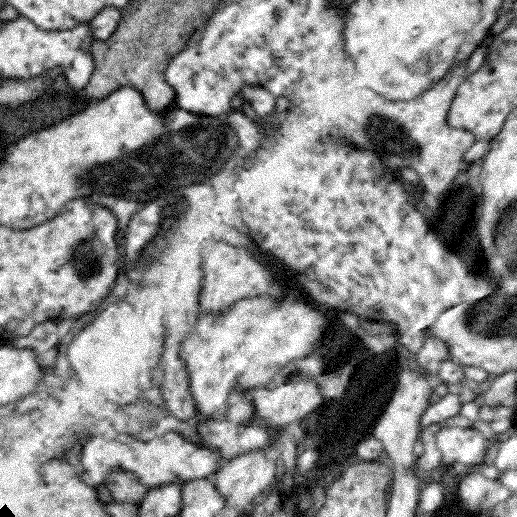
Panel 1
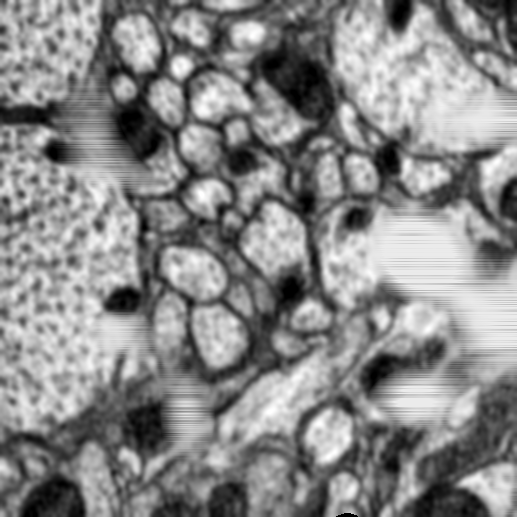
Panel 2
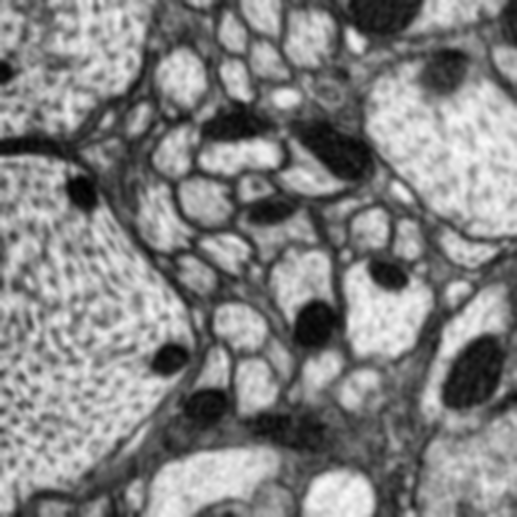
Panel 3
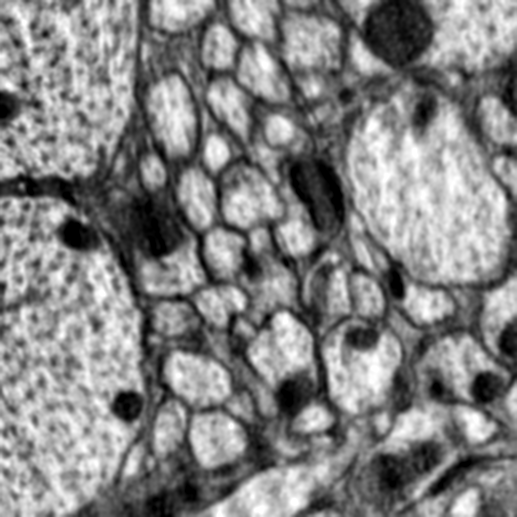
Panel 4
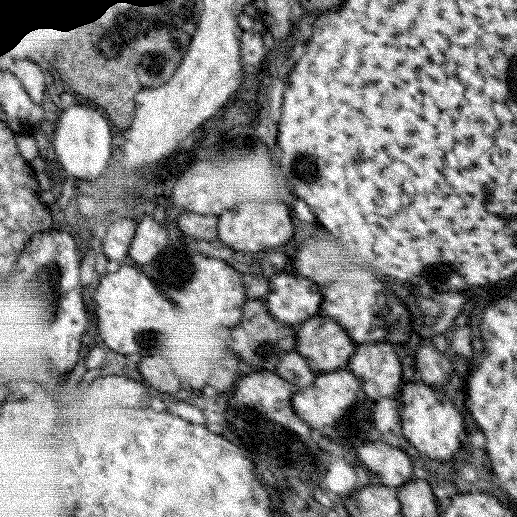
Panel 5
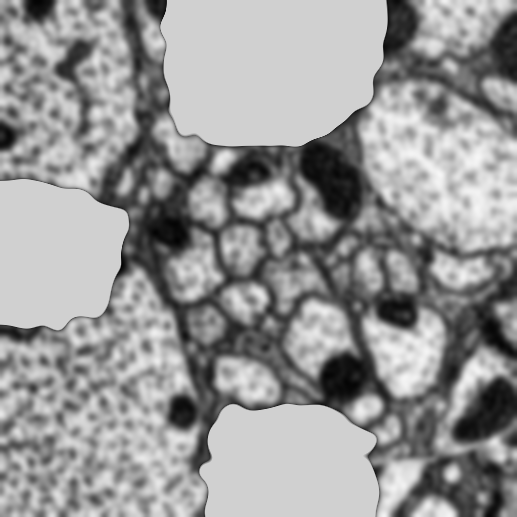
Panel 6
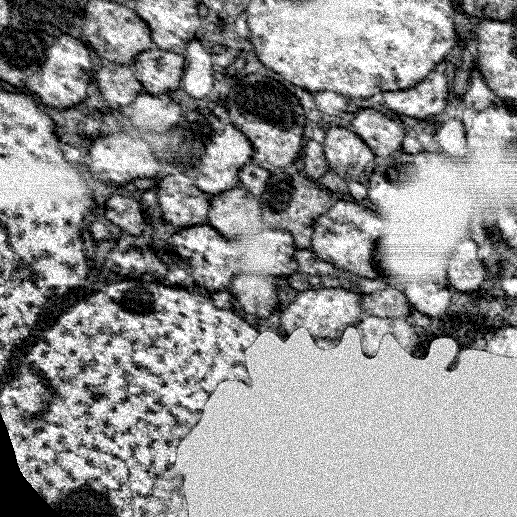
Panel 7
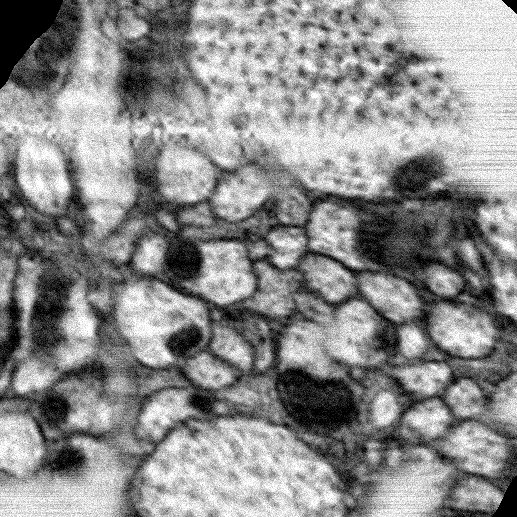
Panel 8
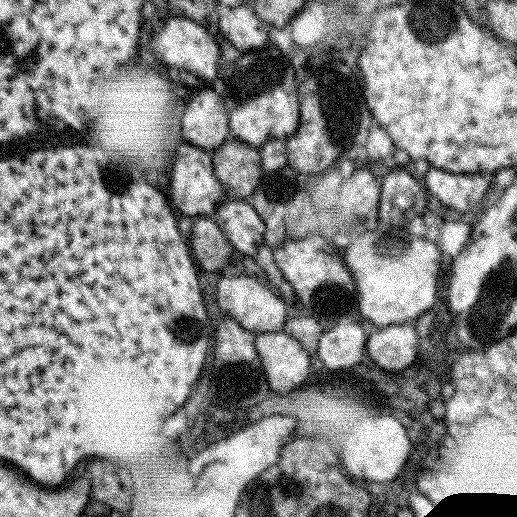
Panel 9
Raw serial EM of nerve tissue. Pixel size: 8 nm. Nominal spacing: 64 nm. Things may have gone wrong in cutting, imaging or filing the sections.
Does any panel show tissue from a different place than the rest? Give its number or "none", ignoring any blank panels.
1

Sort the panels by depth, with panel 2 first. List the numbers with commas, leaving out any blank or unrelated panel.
2, 4, 8, 6, 5, 3, 7, 9

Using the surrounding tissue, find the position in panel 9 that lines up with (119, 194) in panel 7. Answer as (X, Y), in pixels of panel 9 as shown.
(159, 72)

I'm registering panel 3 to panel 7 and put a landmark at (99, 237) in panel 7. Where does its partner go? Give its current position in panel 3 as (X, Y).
(103, 125)

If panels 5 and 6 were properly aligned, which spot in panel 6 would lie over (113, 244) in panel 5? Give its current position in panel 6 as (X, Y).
(396, 429)

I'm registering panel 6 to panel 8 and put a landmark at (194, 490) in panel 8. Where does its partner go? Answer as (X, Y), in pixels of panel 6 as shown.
(490, 194)

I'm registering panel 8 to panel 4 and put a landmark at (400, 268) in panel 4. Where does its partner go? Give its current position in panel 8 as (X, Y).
(208, 419)

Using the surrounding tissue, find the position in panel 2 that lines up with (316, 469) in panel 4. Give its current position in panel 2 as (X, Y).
(319, 370)

